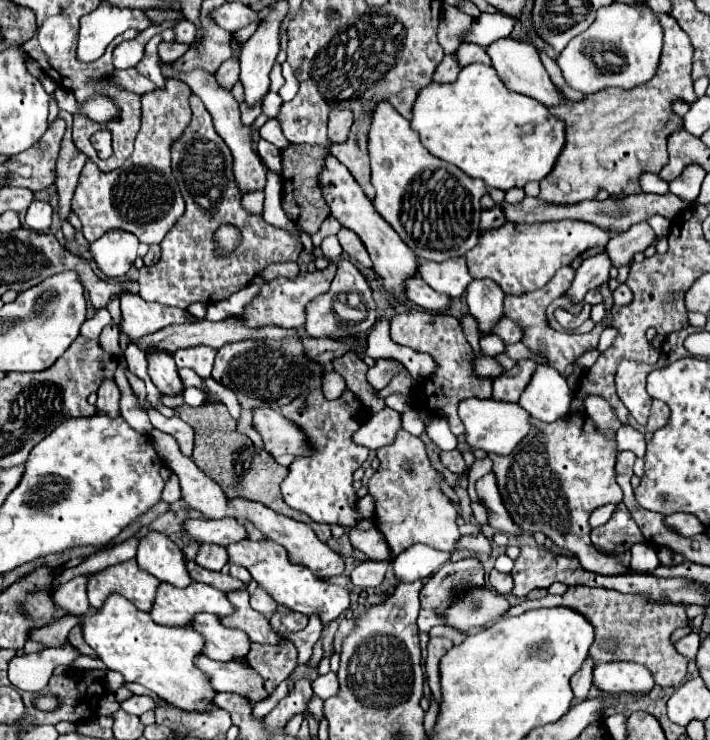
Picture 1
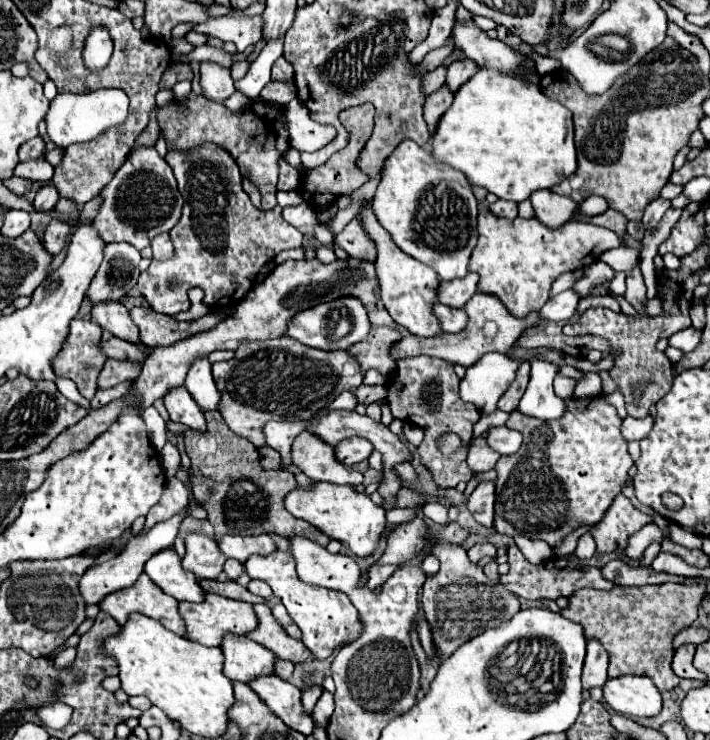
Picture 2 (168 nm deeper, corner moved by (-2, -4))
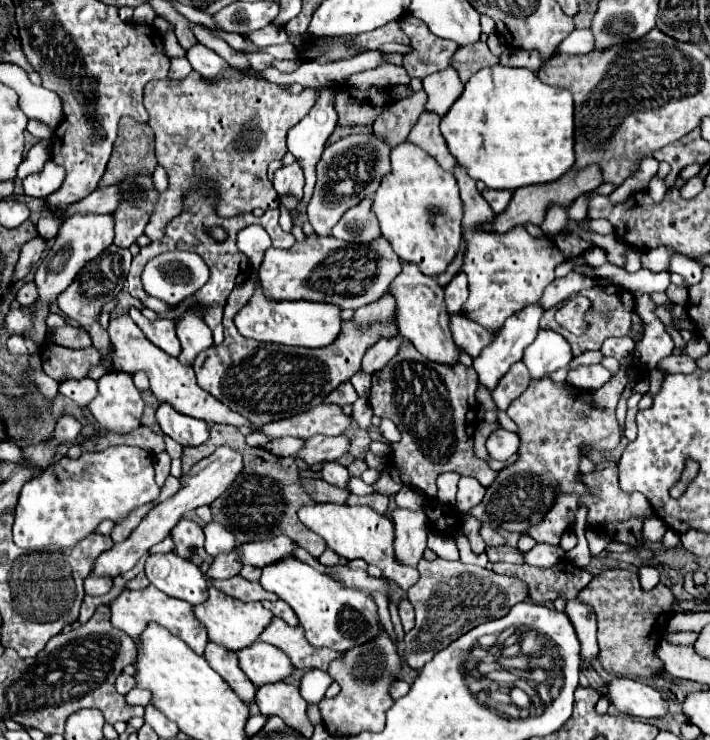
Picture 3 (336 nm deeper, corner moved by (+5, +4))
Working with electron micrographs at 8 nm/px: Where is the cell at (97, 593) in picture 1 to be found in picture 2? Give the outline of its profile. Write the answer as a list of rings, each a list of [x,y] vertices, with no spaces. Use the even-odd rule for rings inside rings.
[[[145,573],[131,587],[107,595],[99,605],[119,625],[125,625],[131,613],[141,613],[159,621],[163,627],[177,633],[179,637],[189,639],[185,623],[177,611],[179,601],[163,593]]]

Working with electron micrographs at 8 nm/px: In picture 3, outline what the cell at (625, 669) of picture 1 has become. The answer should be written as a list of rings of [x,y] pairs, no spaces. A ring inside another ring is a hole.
[[[616,677],[612,681],[608,681],[608,699],[612,701],[612,705],[624,713],[624,715],[632,715],[632,717],[642,717],[642,719],[650,719],[650,717],[662,717],[666,715],[666,701],[660,697],[660,693],[640,681],[632,681],[626,677]]]

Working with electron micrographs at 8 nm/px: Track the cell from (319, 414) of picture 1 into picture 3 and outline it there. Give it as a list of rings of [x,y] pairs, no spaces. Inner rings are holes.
[[[314,503],[314,505],[302,505],[298,509],[298,519],[314,533],[318,533],[330,549],[334,549],[340,557],[352,561],[352,559],[364,559],[376,567],[382,569],[382,575],[390,581],[398,583],[402,589],[410,589],[418,581],[418,571],[412,567],[402,567],[394,559],[394,525],[386,515],[376,513],[372,507],[364,505],[338,505],[338,503]]]

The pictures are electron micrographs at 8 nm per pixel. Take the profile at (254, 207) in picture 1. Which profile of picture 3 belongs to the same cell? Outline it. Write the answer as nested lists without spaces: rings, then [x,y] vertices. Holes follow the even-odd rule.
[[[192,71],[188,77],[180,81],[162,79],[162,81],[148,83],[144,89],[144,107],[150,115],[148,125],[156,135],[158,163],[166,169],[170,179],[170,187],[160,195],[154,215],[150,217],[150,223],[146,225],[146,231],[144,231],[150,237],[150,241],[160,241],[164,237],[166,223],[172,221],[176,215],[180,215],[184,191],[192,183],[196,183],[194,175],[200,175],[200,177],[206,175],[204,181],[212,181],[212,183],[216,181],[220,191],[220,201],[218,201],[220,217],[240,215],[256,207],[260,209],[280,207],[278,193],[272,187],[272,183],[266,179],[266,171],[274,159],[284,157],[288,129],[296,125],[312,109],[314,103],[316,103],[314,89],[304,89],[300,95],[290,95],[280,85],[274,85],[266,79],[254,79],[242,73],[224,73],[222,77],[204,79]]]

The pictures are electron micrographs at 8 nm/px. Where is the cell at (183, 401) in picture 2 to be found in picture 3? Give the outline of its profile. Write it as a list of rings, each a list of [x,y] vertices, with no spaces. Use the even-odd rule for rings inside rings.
[[[160,405],[156,411],[156,419],[162,431],[180,445],[200,445],[208,439],[208,425],[204,421],[184,417],[182,413],[176,413],[172,405]]]

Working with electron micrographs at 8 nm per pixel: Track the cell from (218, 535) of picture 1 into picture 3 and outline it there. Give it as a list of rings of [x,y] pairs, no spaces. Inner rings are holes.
[[[280,535],[280,537],[268,539],[268,541],[238,545],[236,555],[240,557],[242,563],[254,565],[254,567],[264,567],[264,565],[276,563],[282,557],[292,555],[292,549],[294,549],[294,543],[288,537]]]

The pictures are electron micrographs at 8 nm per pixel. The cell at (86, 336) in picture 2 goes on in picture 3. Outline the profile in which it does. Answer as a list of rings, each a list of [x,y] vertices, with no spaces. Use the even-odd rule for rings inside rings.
[[[46,329],[46,339],[42,345],[42,369],[48,377],[56,381],[68,379],[82,379],[88,377],[88,369],[100,363],[100,353],[94,347],[88,349],[68,349],[50,341],[52,329]]]

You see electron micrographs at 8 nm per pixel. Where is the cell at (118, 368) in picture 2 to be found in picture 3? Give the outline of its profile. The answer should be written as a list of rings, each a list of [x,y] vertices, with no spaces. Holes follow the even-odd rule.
[[[110,245],[108,251],[104,251],[100,257],[92,259],[80,273],[78,277],[74,279],[74,283],[58,297],[58,305],[62,309],[64,315],[72,317],[78,321],[80,327],[84,327],[90,337],[92,337],[92,345],[100,351],[100,357],[102,361],[106,361],[108,357],[112,357],[114,349],[112,349],[112,343],[110,343],[110,337],[106,333],[106,329],[102,329],[98,325],[98,315],[100,315],[100,309],[104,303],[112,301],[114,295],[118,295],[122,291],[122,285],[126,281],[126,275],[128,275],[128,269],[130,269],[130,263],[132,263],[132,255],[128,249],[122,249],[118,245]]]

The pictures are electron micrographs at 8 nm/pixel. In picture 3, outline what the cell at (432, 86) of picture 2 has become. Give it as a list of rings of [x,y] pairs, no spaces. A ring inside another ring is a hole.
[[[416,91],[412,97],[406,97],[396,105],[392,105],[390,109],[386,109],[376,119],[372,131],[376,133],[376,137],[384,139],[386,145],[394,147],[396,143],[408,137],[420,113],[426,109],[426,101],[428,101],[428,95],[424,95],[422,91]]]

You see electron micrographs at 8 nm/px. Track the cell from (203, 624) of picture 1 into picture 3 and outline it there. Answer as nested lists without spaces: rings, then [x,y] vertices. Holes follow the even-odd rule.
[[[256,641],[256,645],[248,645],[248,649],[238,649],[236,655],[240,669],[256,687],[284,681],[294,671],[290,659],[280,649],[262,641]]]

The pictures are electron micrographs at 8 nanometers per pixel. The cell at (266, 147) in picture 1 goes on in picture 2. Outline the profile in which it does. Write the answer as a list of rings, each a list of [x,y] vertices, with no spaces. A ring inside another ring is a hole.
[[[281,163],[281,173],[279,173],[279,183],[277,183],[277,189],[279,191],[291,191],[299,185],[299,173],[297,169],[289,167],[287,163]]]

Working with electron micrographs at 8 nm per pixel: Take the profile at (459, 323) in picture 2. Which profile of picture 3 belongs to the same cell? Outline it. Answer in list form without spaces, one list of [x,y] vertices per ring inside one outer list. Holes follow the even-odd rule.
[[[462,311],[450,315],[450,329],[456,345],[472,357],[478,357],[480,349],[492,341],[492,333],[488,333],[482,325],[476,325],[476,321],[464,317]]]

